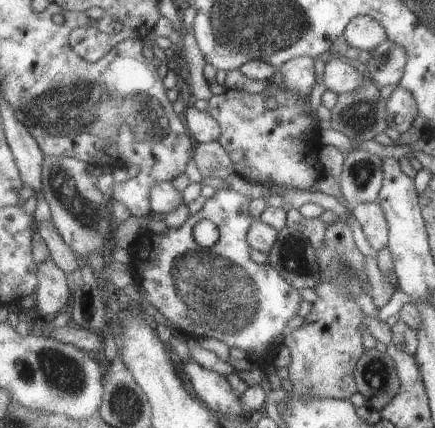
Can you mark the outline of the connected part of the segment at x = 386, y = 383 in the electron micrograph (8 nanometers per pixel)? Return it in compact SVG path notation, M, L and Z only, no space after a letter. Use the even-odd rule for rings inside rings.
M365 350L354 365L353 375L369 409L381 411L399 393L400 381L387 352Z

